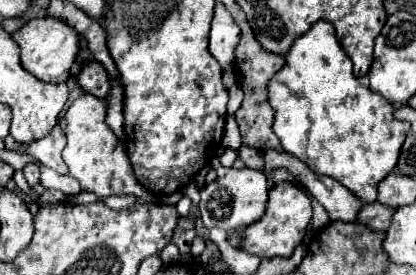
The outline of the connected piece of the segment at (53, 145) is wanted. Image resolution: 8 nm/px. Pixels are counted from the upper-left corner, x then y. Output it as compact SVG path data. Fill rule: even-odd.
M59 124L53 128L53 132L47 138L41 138L41 140L35 140L31 144L25 144L25 148L27 148L29 156L33 156L41 164L53 168L57 174L68 174L68 167L63 162L61 154L63 148L65 148L65 132L61 130Z

